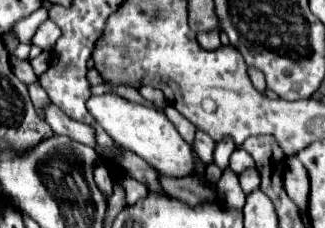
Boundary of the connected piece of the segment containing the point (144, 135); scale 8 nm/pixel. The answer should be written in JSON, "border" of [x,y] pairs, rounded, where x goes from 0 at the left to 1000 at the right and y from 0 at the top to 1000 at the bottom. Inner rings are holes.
{"border":[[[329,404],[311,421],[280,421],[268,439],[268,482],[292,518],[292,535],[378,649],[409,658],[434,684],[458,728],[471,728],[489,763],[508,772],[582,772],[594,746],[594,684],[582,632],[557,605],[532,535],[508,509],[508,491],[440,465],[428,447],[391,447],[354,404]]]}

